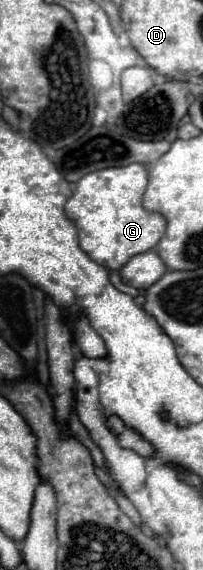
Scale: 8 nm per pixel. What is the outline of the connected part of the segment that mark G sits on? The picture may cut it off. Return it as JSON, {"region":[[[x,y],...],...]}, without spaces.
{"region":[[[153,163],[149,165],[125,165],[125,167],[109,167],[109,169],[101,169],[97,173],[87,173],[79,183],[77,189],[73,193],[73,197],[67,201],[65,211],[69,217],[75,219],[77,229],[79,229],[79,247],[99,265],[111,269],[111,271],[119,271],[133,255],[145,253],[153,247],[157,247],[159,239],[165,233],[165,217],[161,217],[161,213],[153,213],[147,211],[141,203],[145,185],[149,185],[149,169]]]}

